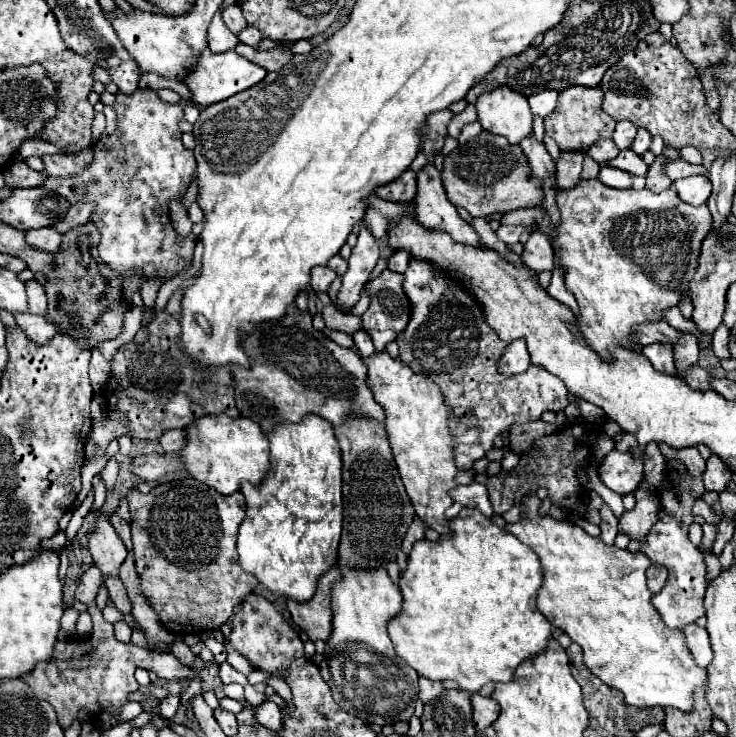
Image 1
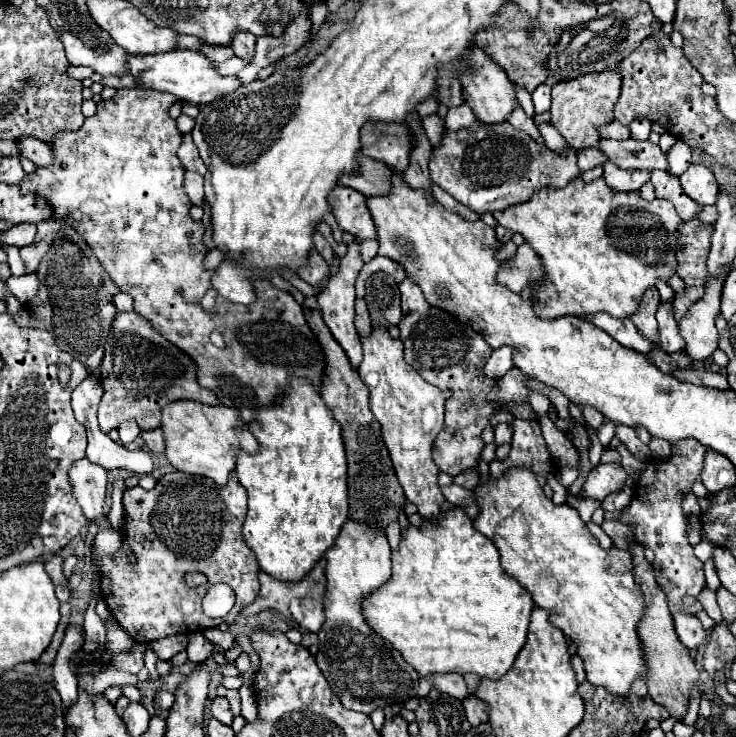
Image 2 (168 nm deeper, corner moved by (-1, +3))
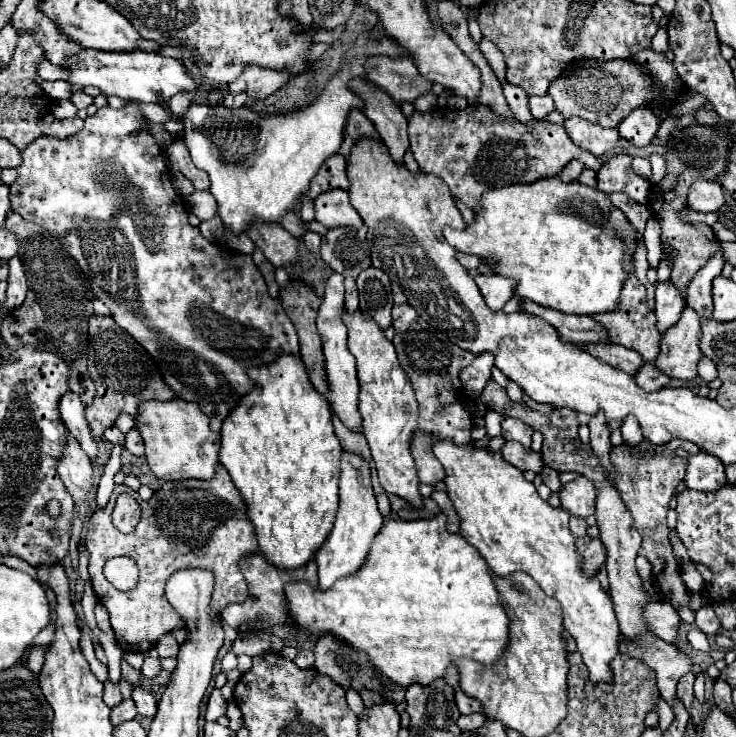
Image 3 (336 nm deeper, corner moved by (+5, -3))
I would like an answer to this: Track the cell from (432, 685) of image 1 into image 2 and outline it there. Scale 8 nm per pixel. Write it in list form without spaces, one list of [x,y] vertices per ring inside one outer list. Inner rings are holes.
[[[431,674],[427,678],[421,678],[419,696],[423,698],[431,688],[437,688],[439,692],[445,692],[459,700],[463,700],[467,696],[467,686],[465,686],[465,680],[461,674]]]

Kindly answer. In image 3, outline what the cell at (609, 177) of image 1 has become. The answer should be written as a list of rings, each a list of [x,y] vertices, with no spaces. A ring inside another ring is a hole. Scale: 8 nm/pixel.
[[[617,154],[597,170],[597,188],[605,194],[623,192],[639,204],[647,204],[649,182],[631,170],[631,156]]]

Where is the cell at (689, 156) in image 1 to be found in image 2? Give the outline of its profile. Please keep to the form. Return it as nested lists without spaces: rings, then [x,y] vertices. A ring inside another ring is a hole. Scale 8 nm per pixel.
[[[677,140],[673,148],[667,152],[667,156],[669,156],[669,172],[675,176],[679,176],[693,162],[691,148],[683,140]]]

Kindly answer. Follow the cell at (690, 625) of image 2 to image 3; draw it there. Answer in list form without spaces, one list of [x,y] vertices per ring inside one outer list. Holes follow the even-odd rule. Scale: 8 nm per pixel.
[[[653,602],[643,606],[643,620],[649,628],[651,634],[657,638],[673,644],[677,640],[677,626],[679,626],[679,616],[675,608],[667,602]]]

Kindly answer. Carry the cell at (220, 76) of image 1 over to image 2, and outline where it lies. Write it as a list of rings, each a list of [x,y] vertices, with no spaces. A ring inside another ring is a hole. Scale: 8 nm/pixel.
[[[171,50],[167,54],[153,54],[151,58],[135,58],[127,56],[131,74],[143,82],[145,88],[161,90],[177,96],[183,102],[191,104],[209,104],[215,98],[221,98],[223,94],[231,94],[231,90],[237,90],[241,86],[239,76],[221,76],[215,68],[215,64],[199,50]]]

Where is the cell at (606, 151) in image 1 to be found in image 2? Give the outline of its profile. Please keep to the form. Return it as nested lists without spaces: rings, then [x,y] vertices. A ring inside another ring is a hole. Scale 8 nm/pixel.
[[[583,148],[583,150],[577,152],[577,160],[579,160],[579,168],[583,172],[583,170],[589,170],[593,166],[605,164],[607,162],[607,156],[603,154],[601,148]]]

